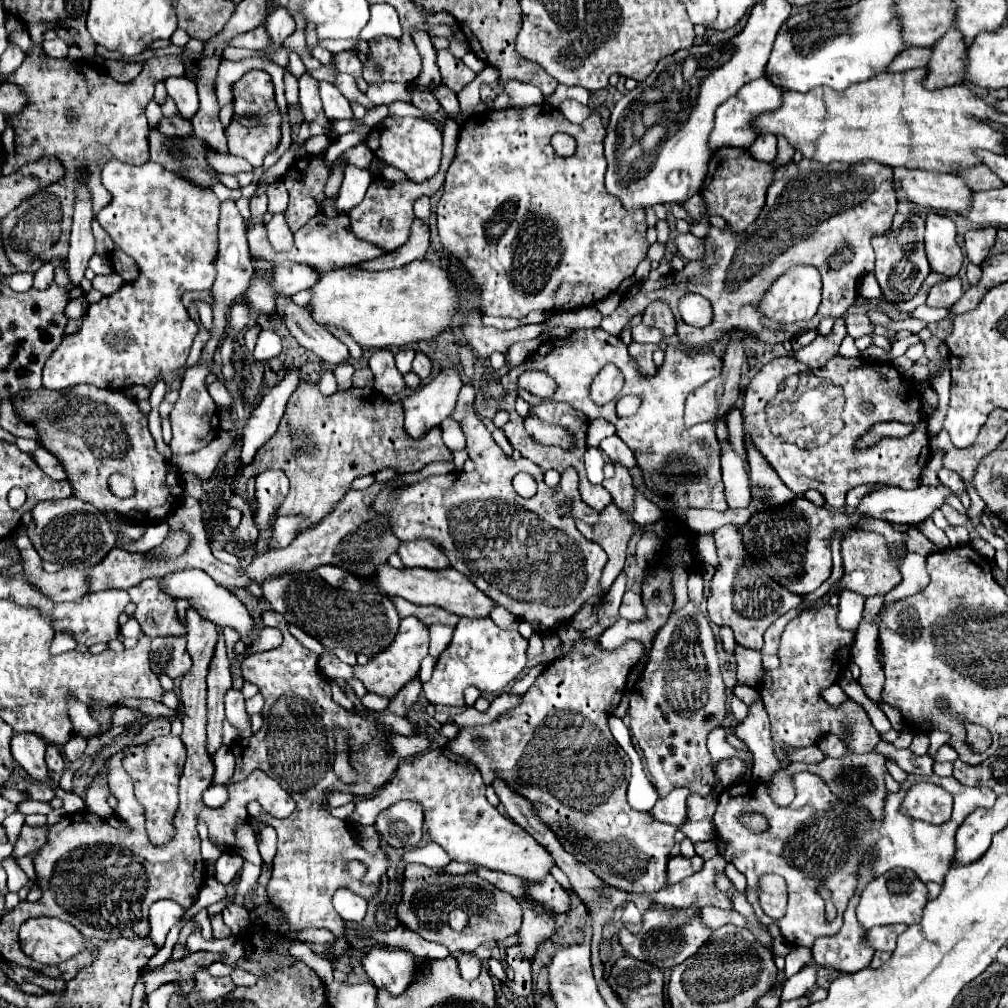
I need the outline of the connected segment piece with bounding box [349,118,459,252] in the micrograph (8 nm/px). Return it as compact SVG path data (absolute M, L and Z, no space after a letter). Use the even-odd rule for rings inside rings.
M451 118L445 122L445 128L443 128L443 160L441 160L441 168L439 172L429 180L429 182L423 182L423 184L415 184L415 182L401 182L401 184L391 184L391 182L385 182L385 180L379 180L379 182L373 182L365 194L365 200L361 204L357 204L351 212L349 212L350 226L357 238L365 240L365 242L371 242L375 246L383 246L385 252L393 252L397 248L401 248L407 238L409 238L409 226L413 222L413 202L419 198L419 196L431 196L433 192L437 192L445 180L445 172L447 172L447 166L453 162L455 158L455 148L457 148L457 134L459 134L459 126L457 122L453 122ZM389 220L391 222L391 230L383 228L381 222Z

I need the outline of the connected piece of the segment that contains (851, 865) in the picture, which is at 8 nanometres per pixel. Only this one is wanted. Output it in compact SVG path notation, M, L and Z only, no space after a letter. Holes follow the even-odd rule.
M811 772L791 774L795 800L789 806L777 806L771 798L771 782L755 782L745 780L729 786L719 794L717 810L713 816L713 824L727 846L725 858L735 864L739 872L747 876L747 898L757 892L757 878L761 874L781 874L787 882L787 912L783 918L773 920L787 942L795 946L811 948L813 942L821 936L833 936L841 928L841 918L847 908L849 898L855 894L859 886L859 866L865 864L867 854L871 854L871 868L875 876L885 874L891 868L909 868L913 870L921 882L937 882L941 884L949 862L955 852L955 832L959 824L971 814L975 808L993 808L995 794L991 788L969 788L957 782L953 776L941 778L937 774L917 776L909 774L905 782L901 782L899 792L887 792L883 818L869 818L867 810L861 810L849 802L841 802L825 784L823 778ZM917 782L933 782L949 790L955 798L953 816L945 824L929 824L917 822L899 812L899 804L909 786ZM741 812L761 812L769 820L769 830L763 834L755 834L739 824ZM819 888L825 888L831 894L831 902L837 908L837 918L833 922L825 920L825 900L819 894Z

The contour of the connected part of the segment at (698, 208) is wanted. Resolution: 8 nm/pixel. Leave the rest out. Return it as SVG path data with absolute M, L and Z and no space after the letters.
M695 194L683 204L683 208L687 210L687 214L689 214L689 218L693 222L699 222L703 218L703 214L705 214L705 200L701 200L701 196Z

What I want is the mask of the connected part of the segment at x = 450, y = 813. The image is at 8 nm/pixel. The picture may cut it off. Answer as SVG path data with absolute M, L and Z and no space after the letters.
M427 748L413 756L411 762L399 762L395 778L379 790L379 796L357 802L351 822L369 826L375 822L379 810L391 806L395 800L417 800L423 804L427 834L451 860L471 862L529 880L541 880L553 864L551 854L531 834L521 830L511 818L501 816L487 802L485 782L477 766L465 762L465 758L457 758L447 748Z

